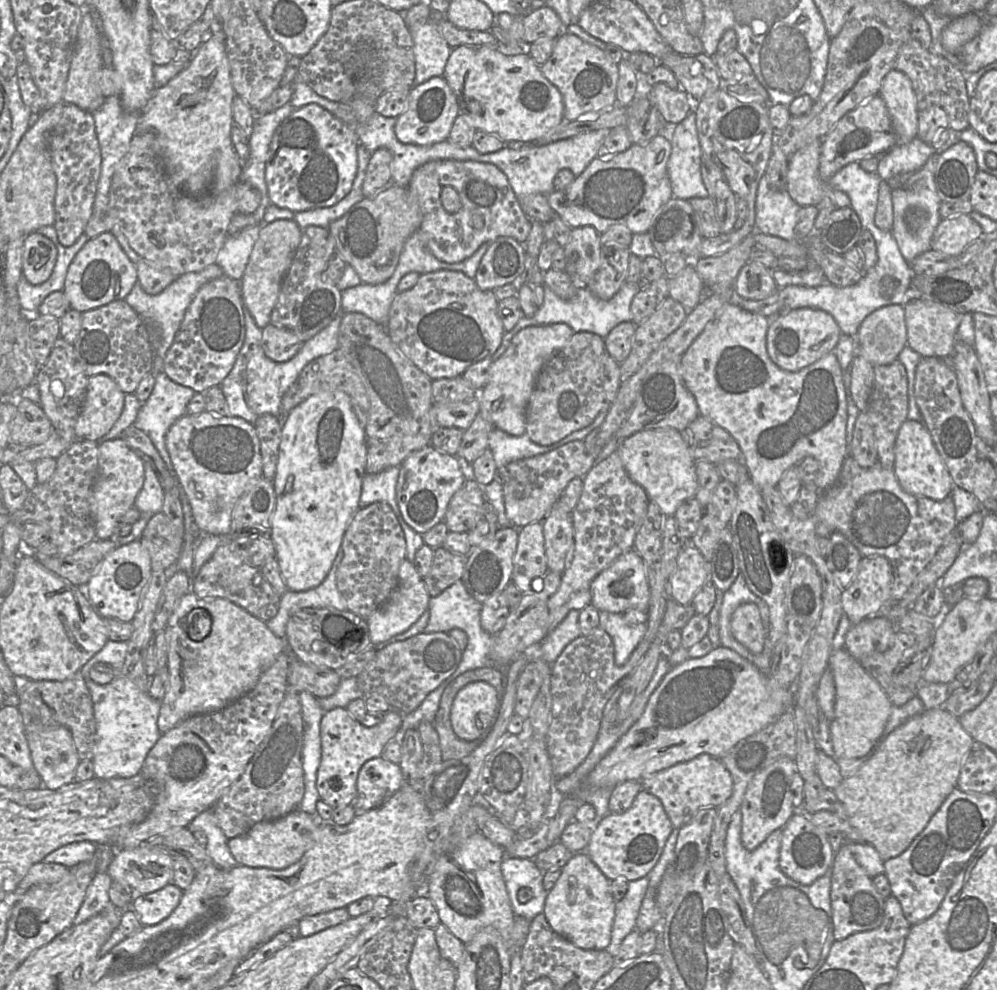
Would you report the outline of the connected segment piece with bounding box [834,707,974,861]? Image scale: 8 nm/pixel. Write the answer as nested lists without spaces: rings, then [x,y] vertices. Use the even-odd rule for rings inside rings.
[[[944,707],[924,710],[908,719],[884,737],[869,760],[853,775],[842,779],[841,784],[834,789],[850,825],[859,832],[865,843],[878,851],[884,861],[900,855],[926,827],[946,797],[958,788],[960,769],[973,743],[974,739],[959,719]]]

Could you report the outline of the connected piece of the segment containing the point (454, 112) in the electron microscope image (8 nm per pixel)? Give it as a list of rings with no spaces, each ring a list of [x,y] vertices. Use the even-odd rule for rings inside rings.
[[[433,77],[410,89],[407,107],[396,118],[394,131],[401,143],[431,145],[448,139],[454,120],[460,114],[459,105],[443,77]]]

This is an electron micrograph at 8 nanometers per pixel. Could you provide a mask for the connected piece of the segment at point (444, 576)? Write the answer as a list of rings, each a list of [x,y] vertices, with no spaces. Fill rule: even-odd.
[[[443,547],[434,548],[431,569],[424,582],[431,597],[461,580],[466,563],[466,555],[451,553]]]

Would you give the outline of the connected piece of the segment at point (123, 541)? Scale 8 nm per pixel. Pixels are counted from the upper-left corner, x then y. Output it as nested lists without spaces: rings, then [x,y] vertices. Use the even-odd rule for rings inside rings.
[[[144,462],[145,478],[141,491],[137,495],[134,508],[140,512],[140,518],[132,525],[128,535],[111,539],[118,545],[126,545],[141,537],[151,515],[162,512],[165,490],[157,472]]]

